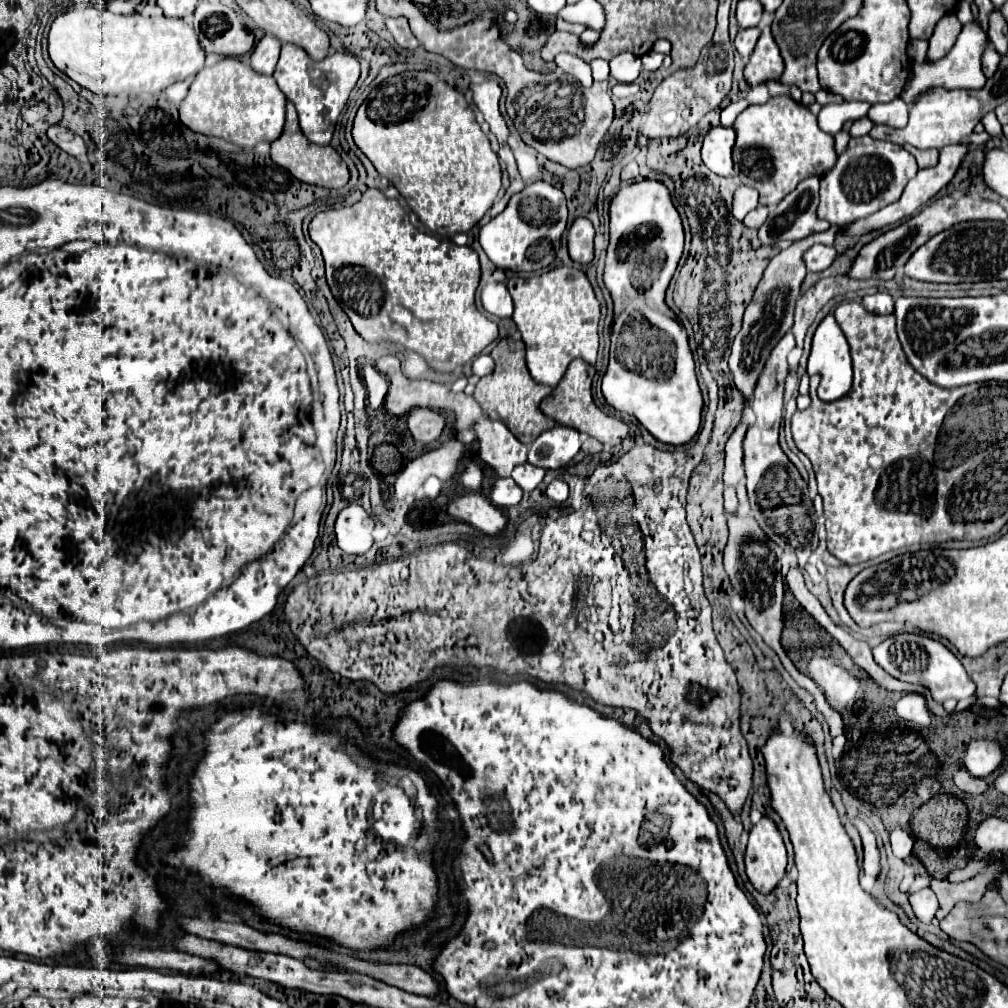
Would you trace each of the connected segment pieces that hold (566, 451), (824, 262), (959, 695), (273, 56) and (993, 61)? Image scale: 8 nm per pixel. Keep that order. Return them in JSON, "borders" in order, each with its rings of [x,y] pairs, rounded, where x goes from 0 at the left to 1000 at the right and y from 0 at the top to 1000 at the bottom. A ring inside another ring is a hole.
{"borders":[[[[551,423],[539,429],[527,442],[523,458],[541,466],[553,466],[561,462],[576,444],[574,429],[564,423]]],[[[809,242],[797,252],[797,260],[799,260],[803,270],[816,270],[816,268],[820,268],[826,262],[828,256],[830,256],[828,246],[826,244],[816,244],[816,242]]],[[[892,629],[876,635],[872,641],[866,643],[868,657],[880,665],[884,671],[896,675],[896,677],[914,677],[924,685],[924,690],[928,696],[938,696],[941,692],[955,694],[967,690],[967,679],[959,671],[955,659],[949,655],[949,651],[938,643],[932,635],[926,635],[922,631],[912,629]]],[[[263,34],[251,48],[249,52],[249,67],[257,73],[271,73],[273,63],[277,60],[277,50],[279,50],[279,40],[275,40],[269,34]]],[[[985,46],[981,50],[977,50],[977,54],[975,54],[975,71],[977,71],[979,77],[983,77],[987,73],[987,69],[991,65],[991,60],[993,60],[993,56]]]]}

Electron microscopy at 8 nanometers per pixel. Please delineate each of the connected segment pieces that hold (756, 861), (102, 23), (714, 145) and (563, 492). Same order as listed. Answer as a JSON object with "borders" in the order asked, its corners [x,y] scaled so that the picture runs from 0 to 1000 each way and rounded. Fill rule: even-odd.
{"borders":[[[[761,810],[755,812],[755,815],[745,821],[739,853],[743,875],[755,887],[767,885],[767,881],[779,869],[781,843],[769,815],[763,813]]],[[[94,6],[70,10],[57,16],[51,24],[49,58],[63,73],[98,95],[130,89],[160,91],[168,83],[193,75],[201,67],[203,52],[195,40],[195,32],[191,32],[192,12],[178,20],[166,16],[144,18],[140,14],[116,16]],[[134,16],[138,26],[132,26]]],[[[709,125],[703,129],[703,133],[697,139],[697,161],[703,169],[707,169],[713,175],[725,175],[727,159],[725,159],[725,147],[729,143],[729,129]]],[[[549,476],[545,482],[543,482],[543,492],[545,496],[549,498],[561,498],[563,492],[564,492],[564,484],[559,476]]]]}

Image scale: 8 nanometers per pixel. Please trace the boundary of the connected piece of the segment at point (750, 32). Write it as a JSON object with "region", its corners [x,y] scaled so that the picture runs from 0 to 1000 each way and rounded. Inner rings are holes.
{"region":[[[741,28],[741,30],[733,30],[733,34],[729,36],[729,48],[731,52],[735,54],[735,58],[741,62],[749,44],[751,44],[751,38],[753,38],[753,28]]]}

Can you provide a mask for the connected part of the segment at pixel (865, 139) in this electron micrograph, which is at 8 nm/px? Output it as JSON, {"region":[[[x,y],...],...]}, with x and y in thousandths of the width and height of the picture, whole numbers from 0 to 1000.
{"region":[[[854,135],[854,137],[844,137],[840,149],[830,157],[828,165],[814,175],[814,200],[811,206],[811,214],[814,218],[820,218],[822,222],[828,224],[838,224],[844,220],[850,220],[854,216],[864,214],[866,210],[878,206],[880,202],[886,202],[894,196],[900,181],[908,177],[910,173],[910,161],[906,153],[902,153],[896,145],[886,143],[886,141],[876,141],[876,139],[866,139],[864,135]]]}

